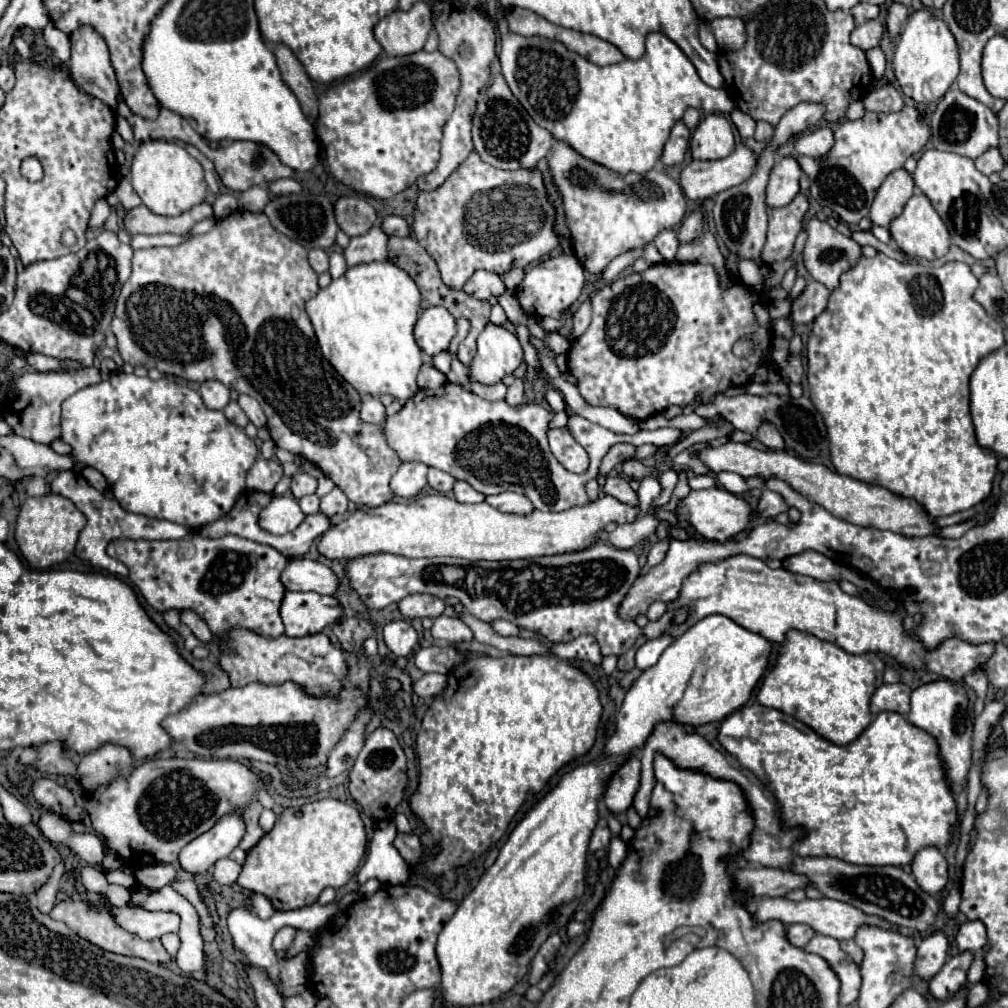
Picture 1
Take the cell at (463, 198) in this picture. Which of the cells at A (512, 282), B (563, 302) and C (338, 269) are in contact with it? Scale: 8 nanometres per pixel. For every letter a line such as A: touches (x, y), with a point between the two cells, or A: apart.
A: touches (511, 268)
B: touches (532, 264)
C: apart

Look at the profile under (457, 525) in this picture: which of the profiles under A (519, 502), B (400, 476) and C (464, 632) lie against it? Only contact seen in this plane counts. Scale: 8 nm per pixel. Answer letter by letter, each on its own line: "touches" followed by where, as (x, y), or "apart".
A: touches (507, 513)
B: touches (409, 498)
C: apart

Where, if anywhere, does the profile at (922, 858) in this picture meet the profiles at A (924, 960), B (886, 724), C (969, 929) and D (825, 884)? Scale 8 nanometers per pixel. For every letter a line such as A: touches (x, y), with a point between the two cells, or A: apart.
A: apart
B: touches (923, 848)
C: apart
D: touches (919, 885)

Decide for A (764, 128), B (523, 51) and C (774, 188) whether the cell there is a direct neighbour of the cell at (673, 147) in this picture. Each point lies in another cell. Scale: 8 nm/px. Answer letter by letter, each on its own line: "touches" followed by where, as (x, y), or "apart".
A: apart
B: touches (667, 139)
C: apart

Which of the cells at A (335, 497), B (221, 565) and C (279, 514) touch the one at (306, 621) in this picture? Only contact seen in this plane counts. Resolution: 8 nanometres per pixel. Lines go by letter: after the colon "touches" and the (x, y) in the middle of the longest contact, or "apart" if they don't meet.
A: apart
B: touches (280, 614)
C: apart

